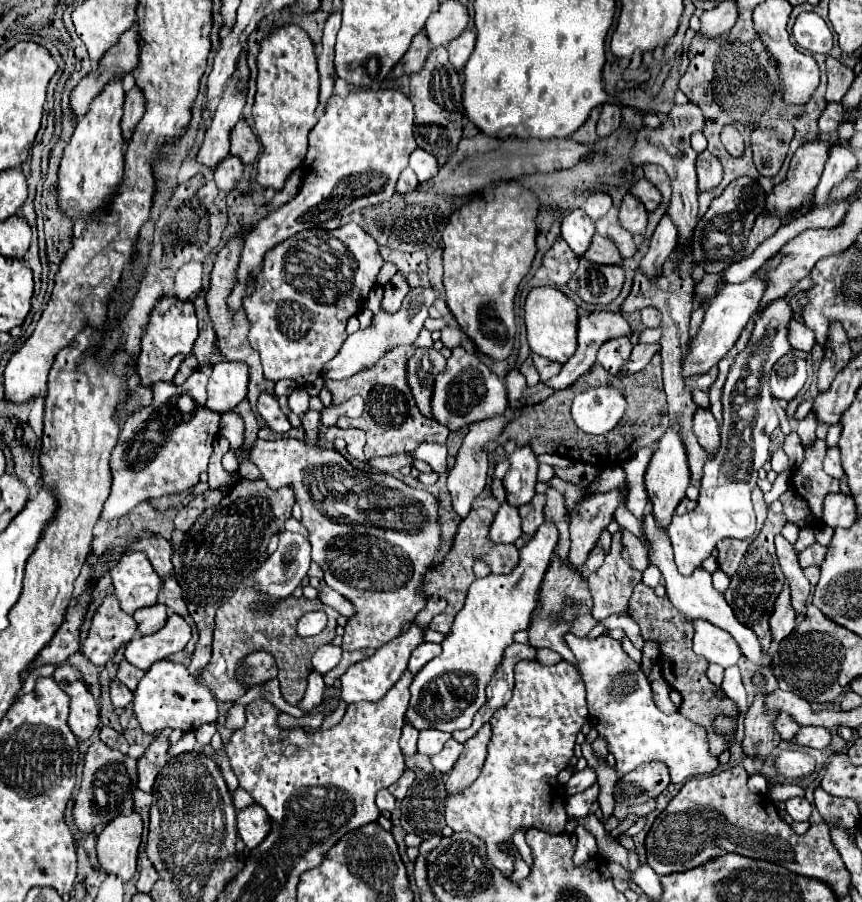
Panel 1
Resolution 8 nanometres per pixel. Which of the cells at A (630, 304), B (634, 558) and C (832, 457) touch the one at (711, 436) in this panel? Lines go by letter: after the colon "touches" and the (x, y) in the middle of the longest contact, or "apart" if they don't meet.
A: touches (696, 436)
B: apart
C: apart

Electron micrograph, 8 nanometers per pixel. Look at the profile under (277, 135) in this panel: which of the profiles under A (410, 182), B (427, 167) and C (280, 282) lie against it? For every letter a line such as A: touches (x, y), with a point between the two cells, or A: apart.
A: apart
B: apart
C: apart

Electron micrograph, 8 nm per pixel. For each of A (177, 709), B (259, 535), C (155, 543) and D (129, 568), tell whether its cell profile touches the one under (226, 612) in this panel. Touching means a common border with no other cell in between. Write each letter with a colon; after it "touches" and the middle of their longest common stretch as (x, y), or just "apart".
A: touches (205, 687)
B: touches (213, 625)
C: apart
D: apart

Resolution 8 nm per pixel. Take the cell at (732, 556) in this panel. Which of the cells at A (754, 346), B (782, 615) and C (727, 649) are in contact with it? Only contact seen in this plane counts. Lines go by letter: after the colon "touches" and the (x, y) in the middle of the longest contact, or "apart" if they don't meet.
A: touches (733, 538)
B: apart
C: apart

